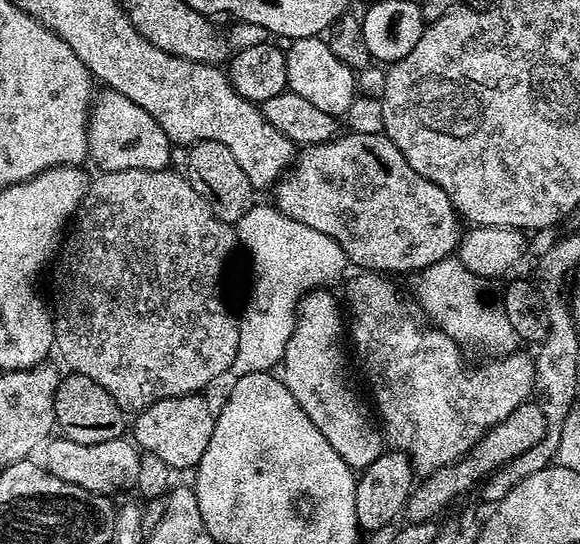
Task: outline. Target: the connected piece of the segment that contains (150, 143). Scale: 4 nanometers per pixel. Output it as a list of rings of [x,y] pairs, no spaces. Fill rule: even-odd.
[[[101,89],[95,95],[88,111],[88,158],[100,165],[101,171],[129,170],[166,170],[172,162],[173,143],[169,142],[166,132],[158,128],[158,120],[138,108],[134,100],[126,100],[122,92]]]

